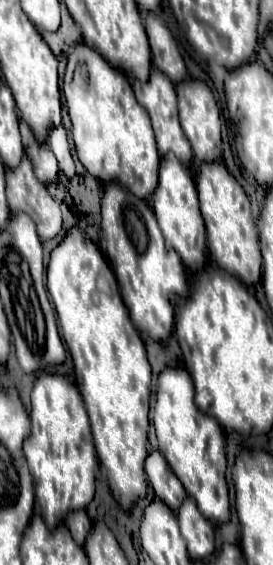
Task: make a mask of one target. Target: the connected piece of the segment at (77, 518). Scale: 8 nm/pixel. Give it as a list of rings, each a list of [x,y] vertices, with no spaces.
[[[70,511],[68,517],[66,517],[66,525],[68,525],[74,541],[76,541],[78,545],[84,545],[86,535],[88,535],[90,529],[92,529],[92,521],[90,521],[88,513],[86,513],[86,511]]]

